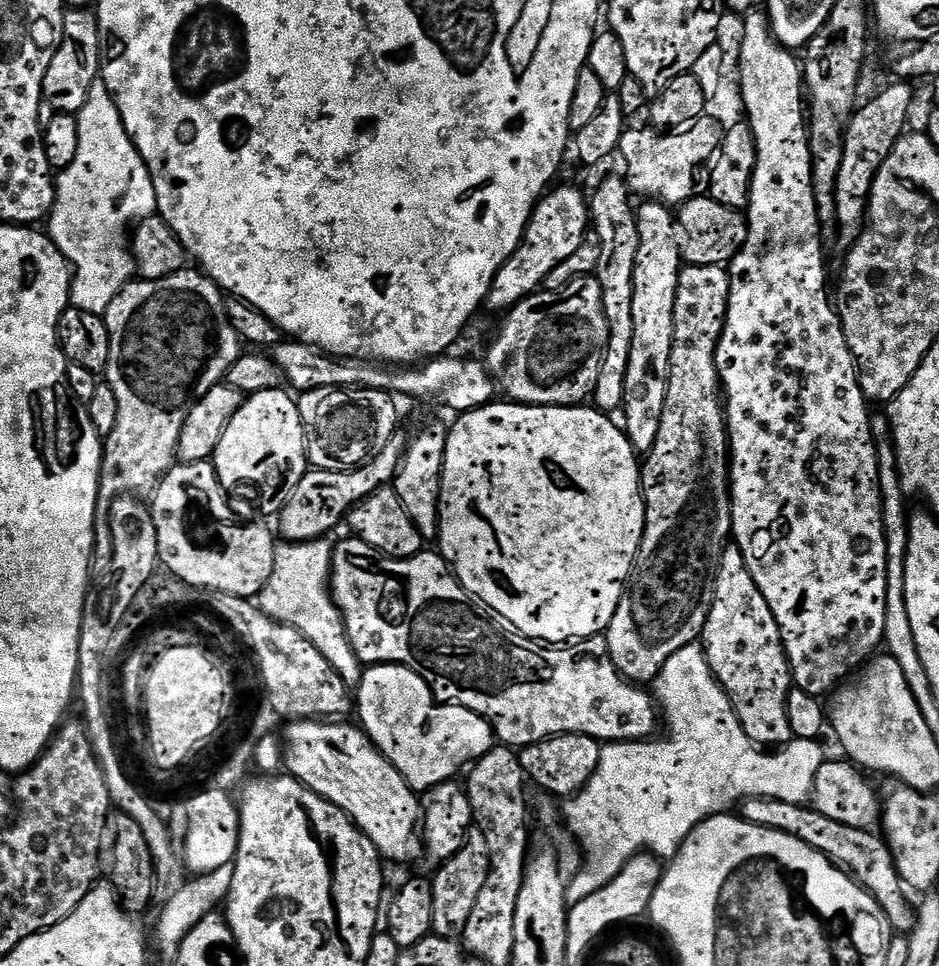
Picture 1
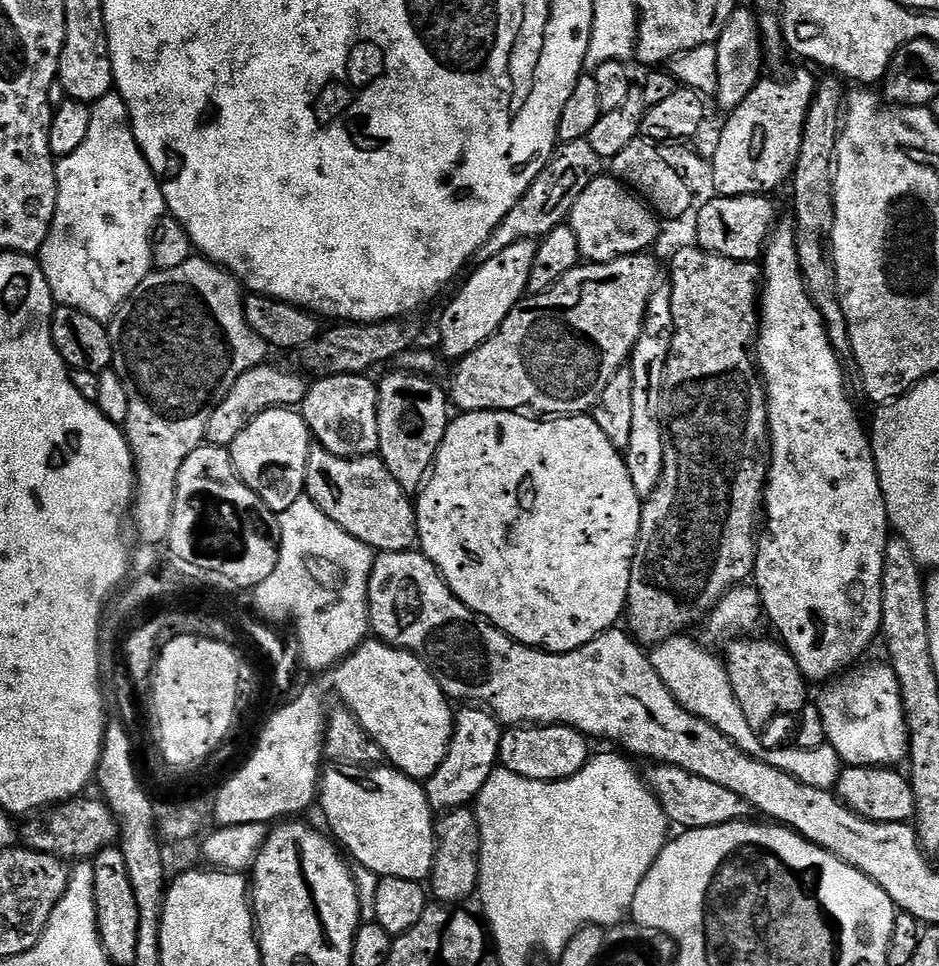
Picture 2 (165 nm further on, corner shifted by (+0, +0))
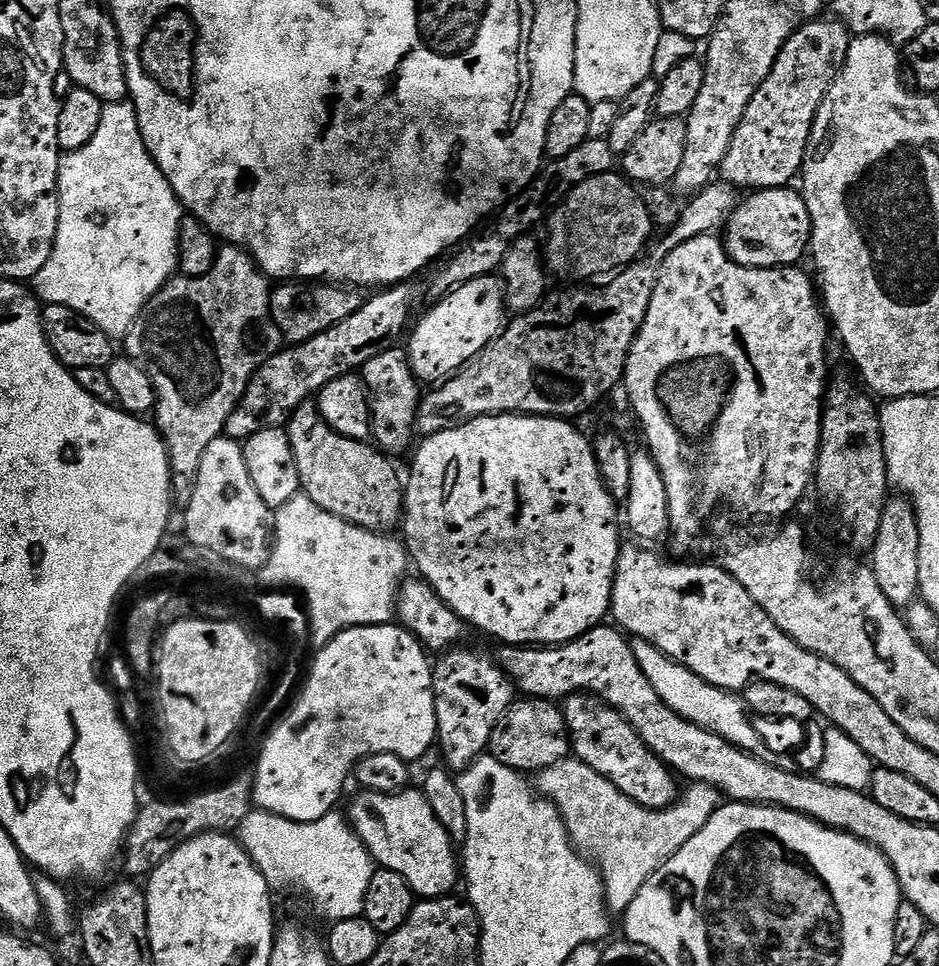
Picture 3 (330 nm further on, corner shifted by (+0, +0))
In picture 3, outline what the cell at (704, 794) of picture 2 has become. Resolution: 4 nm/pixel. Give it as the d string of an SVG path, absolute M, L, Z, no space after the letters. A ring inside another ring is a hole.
M577 692L563 701L564 717L575 759L602 774L626 798L643 808L670 808L678 799L677 773L646 746L634 726L618 710L595 694Z

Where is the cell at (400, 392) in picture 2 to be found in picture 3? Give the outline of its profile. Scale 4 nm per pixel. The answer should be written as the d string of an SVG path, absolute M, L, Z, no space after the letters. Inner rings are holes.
M394 347L389 352L378 354L378 358L370 358L370 362L364 364L362 375L372 407L372 440L375 447L385 454L404 452L408 447L411 449L412 436L417 435L416 412L420 409L422 385L412 372L407 351Z

